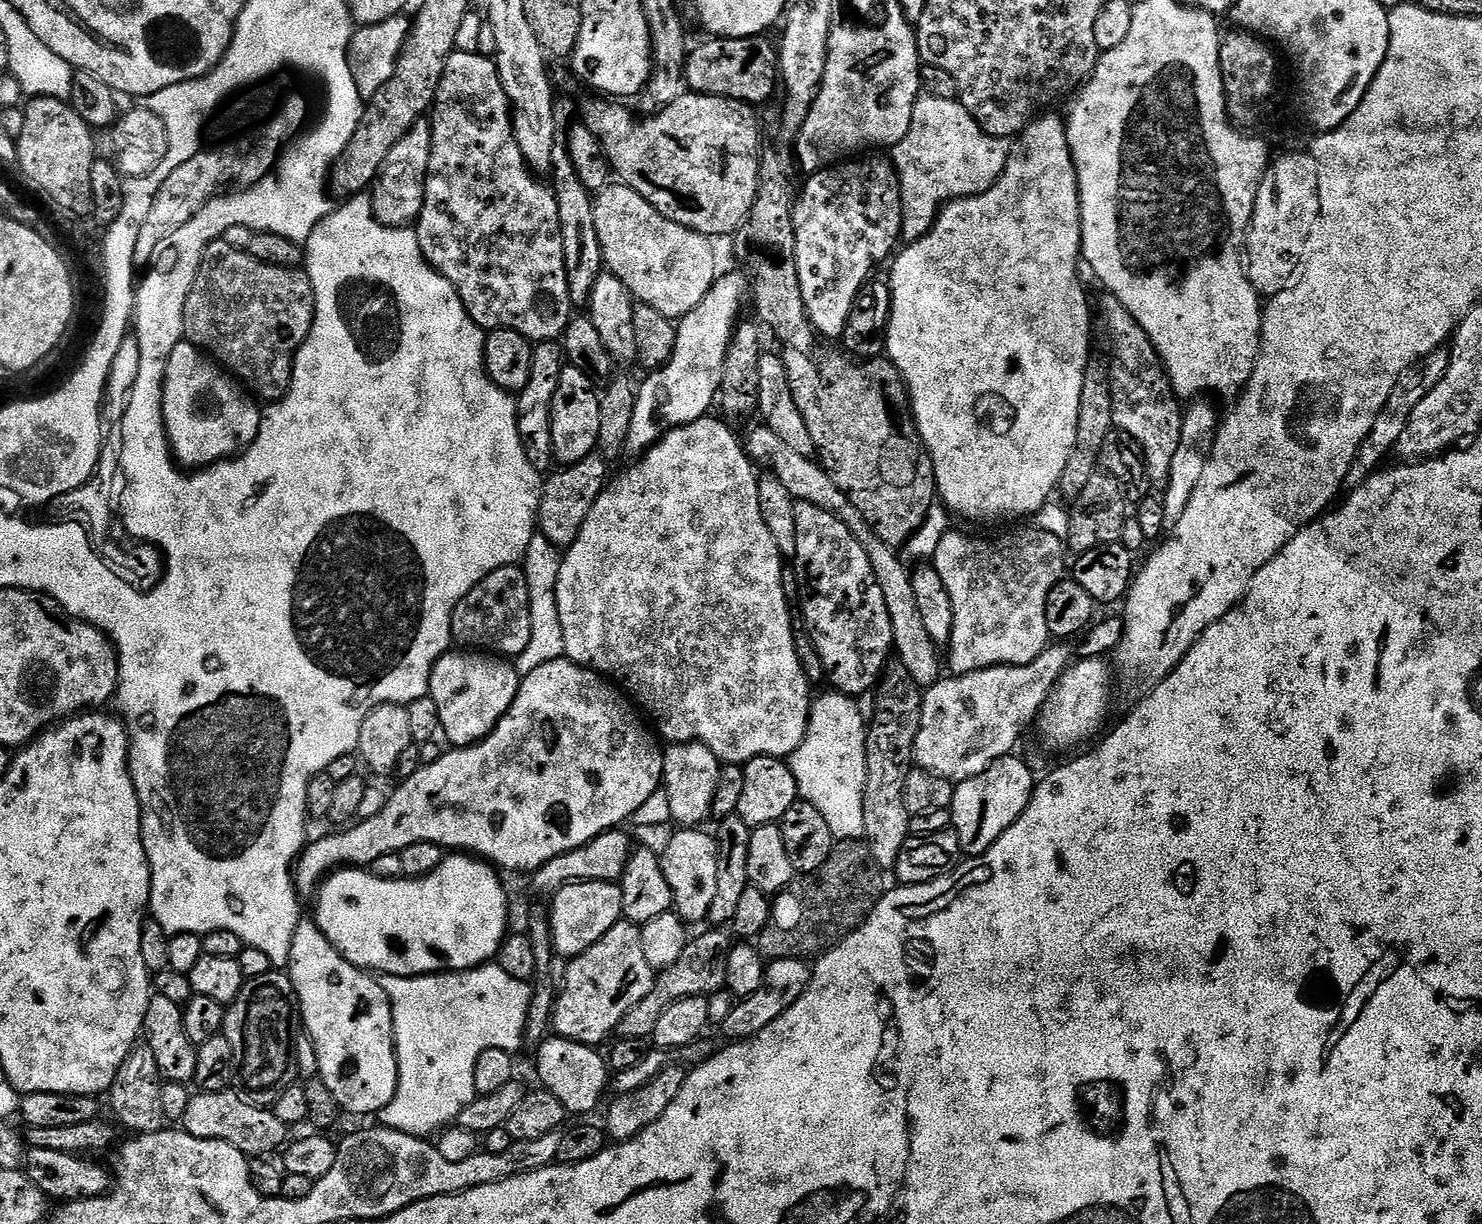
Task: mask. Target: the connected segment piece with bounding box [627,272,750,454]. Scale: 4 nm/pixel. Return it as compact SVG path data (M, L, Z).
M740 272L717 275L712 289L694 309L676 324L674 354L663 368L647 373L634 402L634 422L630 422L627 451L643 454L653 448L670 430L703 420L717 403L726 366L726 354L741 319L740 303L750 292L750 280Z

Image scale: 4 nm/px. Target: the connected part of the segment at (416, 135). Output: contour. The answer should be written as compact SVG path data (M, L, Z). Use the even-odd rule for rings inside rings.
M420 119L394 144L385 162L379 168L376 183L370 192L373 215L388 228L407 227L420 215L425 200L425 179L429 172L430 150L433 149L433 132L427 119Z

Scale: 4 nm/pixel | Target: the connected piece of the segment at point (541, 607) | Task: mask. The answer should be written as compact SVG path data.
M539 534L532 537L526 550L522 567L526 574L526 582L530 590L530 643L514 663L521 677L530 675L538 666L546 666L546 662L554 662L564 656L564 639L562 638L562 618L558 618L558 570L562 559L561 549L556 548L545 536Z

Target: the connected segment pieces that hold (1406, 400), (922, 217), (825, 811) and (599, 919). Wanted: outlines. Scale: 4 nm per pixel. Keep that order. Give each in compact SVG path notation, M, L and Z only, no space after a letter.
M1447 347L1437 348L1425 360L1419 360L1412 367L1407 368L1398 378L1398 382L1394 382L1394 390L1390 390L1390 398L1386 398L1386 406L1382 406L1382 414L1374 418L1374 426L1370 434L1366 434L1366 442L1362 442L1354 466L1350 466L1347 479L1349 485L1363 484L1371 473L1377 471L1387 461L1384 459L1387 458L1388 452L1390 456L1395 449L1398 438L1402 438L1402 430L1406 430L1406 422L1410 422L1410 414L1414 414L1414 406L1418 406L1418 402L1422 402L1422 398L1426 398L1426 394L1430 394L1430 390L1434 390L1438 382L1442 382L1448 369L1449 355Z
M928 94L918 97L906 138L890 152L900 175L903 239L911 242L922 238L949 200L977 196L994 187L1006 170L1012 146L1011 139L986 134L959 99Z
M829 690L825 696L816 696L812 710L808 714L808 729L804 740L790 757L790 767L794 774L799 799L814 806L830 826L836 842L842 840L860 840L864 836L863 798L868 777L868 729L866 716L860 713L857 701L842 692Z
M576 882L562 886L551 897L550 915L555 955L581 956L622 919L622 890L616 882Z

